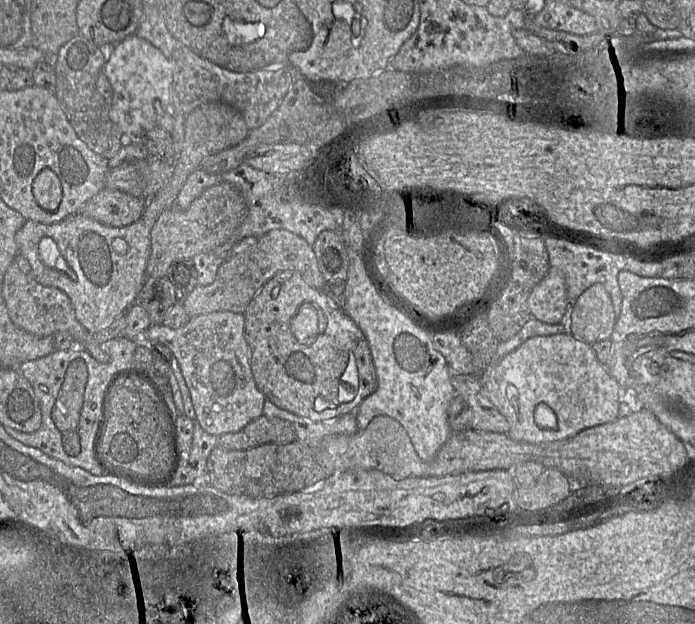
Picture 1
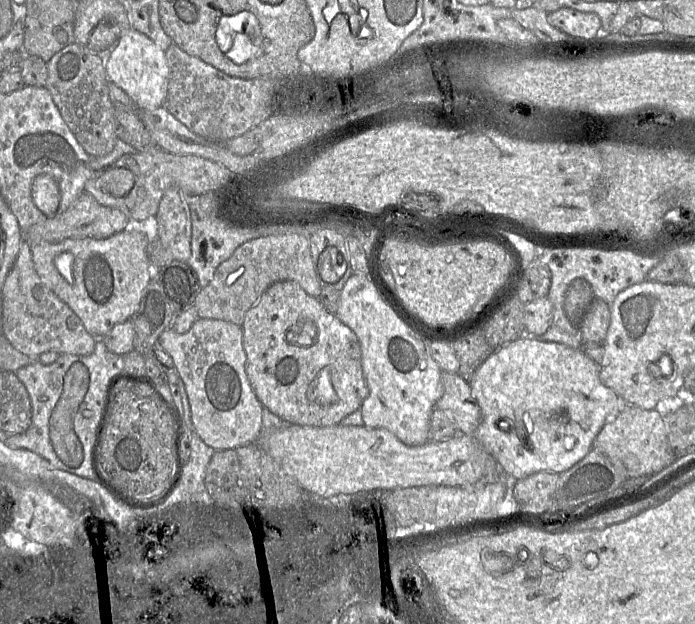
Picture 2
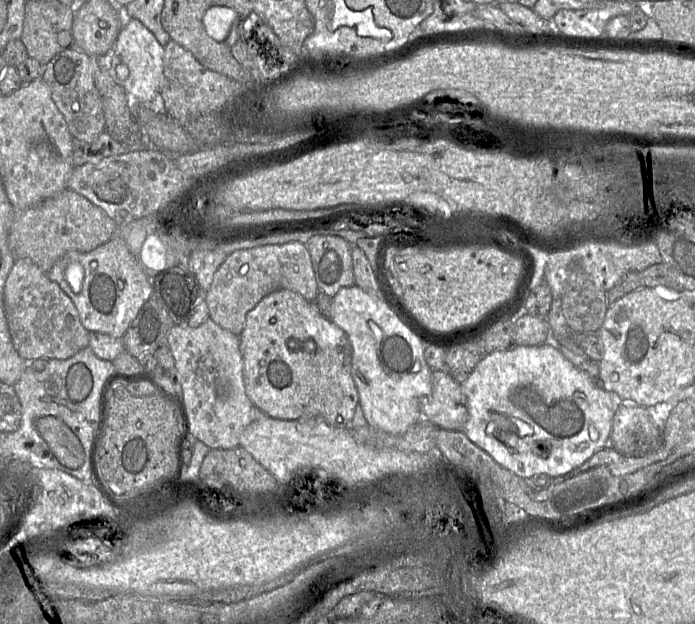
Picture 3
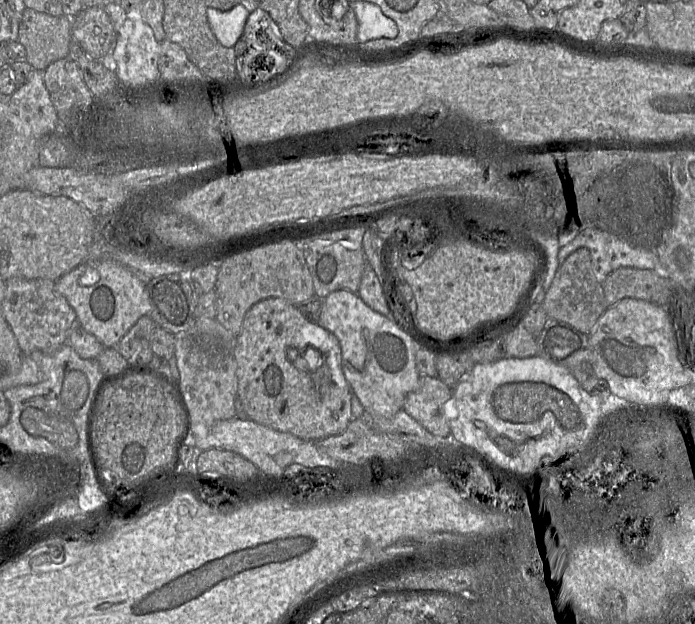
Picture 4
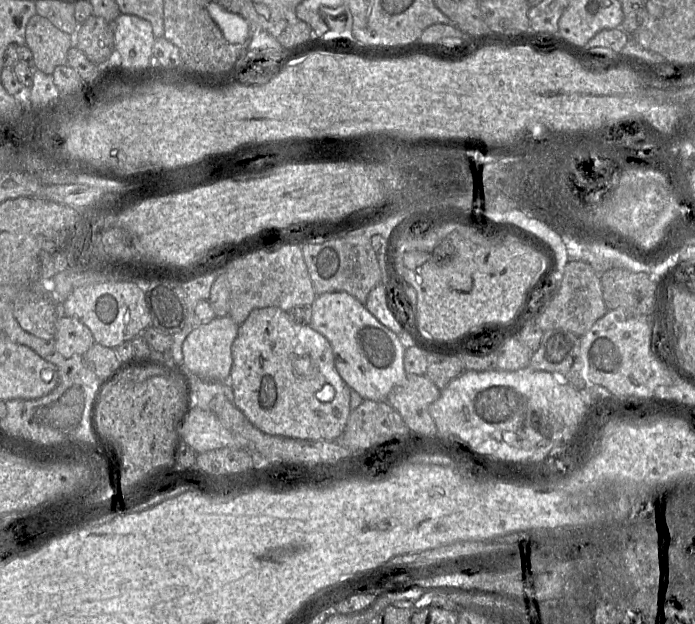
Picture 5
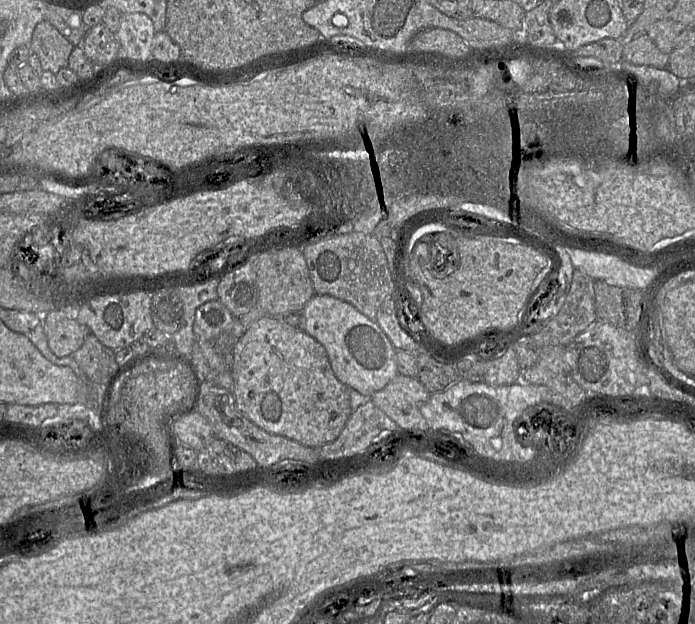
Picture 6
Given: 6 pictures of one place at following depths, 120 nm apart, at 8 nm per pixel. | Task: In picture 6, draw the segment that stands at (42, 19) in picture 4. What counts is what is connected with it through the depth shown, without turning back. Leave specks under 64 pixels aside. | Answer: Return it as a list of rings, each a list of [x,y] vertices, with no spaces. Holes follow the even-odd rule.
[[[44,19],[36,25],[29,48],[39,58],[43,71],[56,74],[67,67],[74,46]]]

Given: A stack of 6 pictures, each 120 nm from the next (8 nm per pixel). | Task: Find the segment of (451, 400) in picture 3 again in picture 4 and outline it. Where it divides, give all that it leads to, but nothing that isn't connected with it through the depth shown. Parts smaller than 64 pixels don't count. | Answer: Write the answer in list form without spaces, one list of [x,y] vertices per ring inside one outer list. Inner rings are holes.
[[[421,376],[420,387],[410,392],[403,409],[434,435],[450,434],[444,404],[453,397],[453,390],[438,377]]]

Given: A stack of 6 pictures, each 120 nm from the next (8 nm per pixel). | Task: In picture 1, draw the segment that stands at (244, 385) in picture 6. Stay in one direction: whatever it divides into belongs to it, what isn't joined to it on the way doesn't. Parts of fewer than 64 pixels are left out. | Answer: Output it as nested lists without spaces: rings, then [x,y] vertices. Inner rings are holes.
[[[298,271],[277,272],[253,297],[244,317],[254,380],[277,407],[313,421],[324,421],[350,412],[356,414],[361,402],[377,389],[375,366],[362,330],[322,289],[309,286]]]

